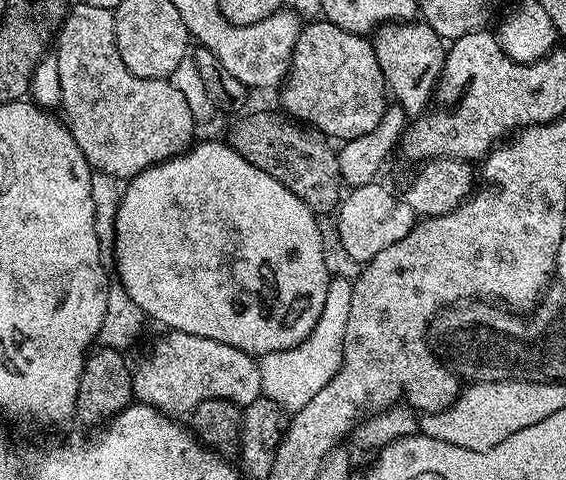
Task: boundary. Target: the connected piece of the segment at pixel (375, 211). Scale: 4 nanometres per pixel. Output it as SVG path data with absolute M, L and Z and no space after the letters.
M380 181L355 186L343 198L337 217L342 247L350 258L358 261L357 263L372 260L380 251L384 251L385 247L404 239L418 222L418 214L408 205L405 198L396 197L380 184Z

